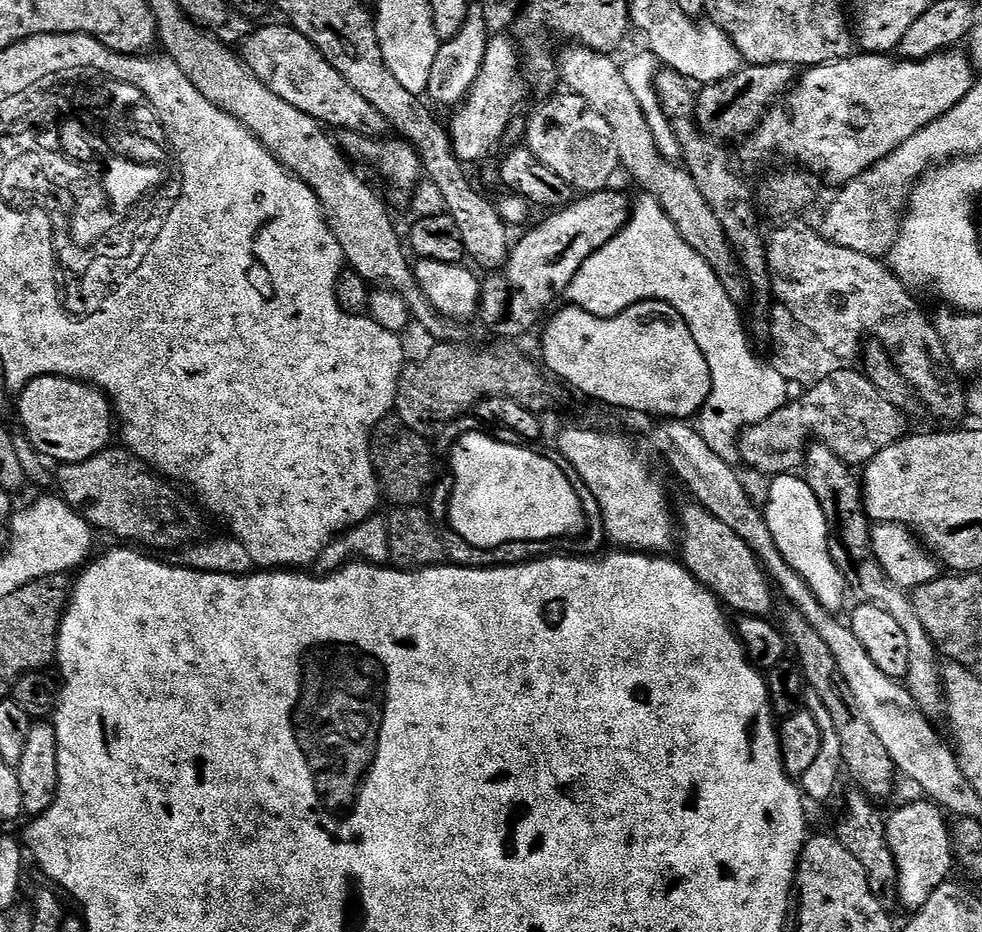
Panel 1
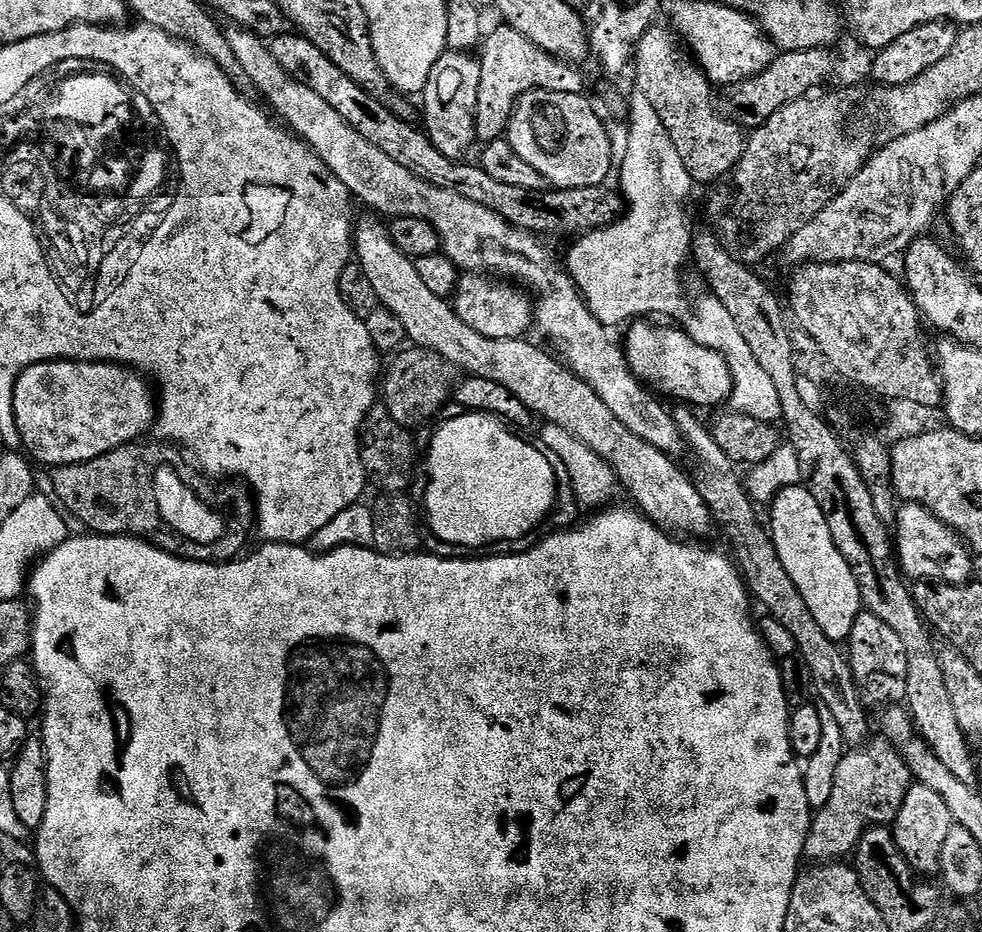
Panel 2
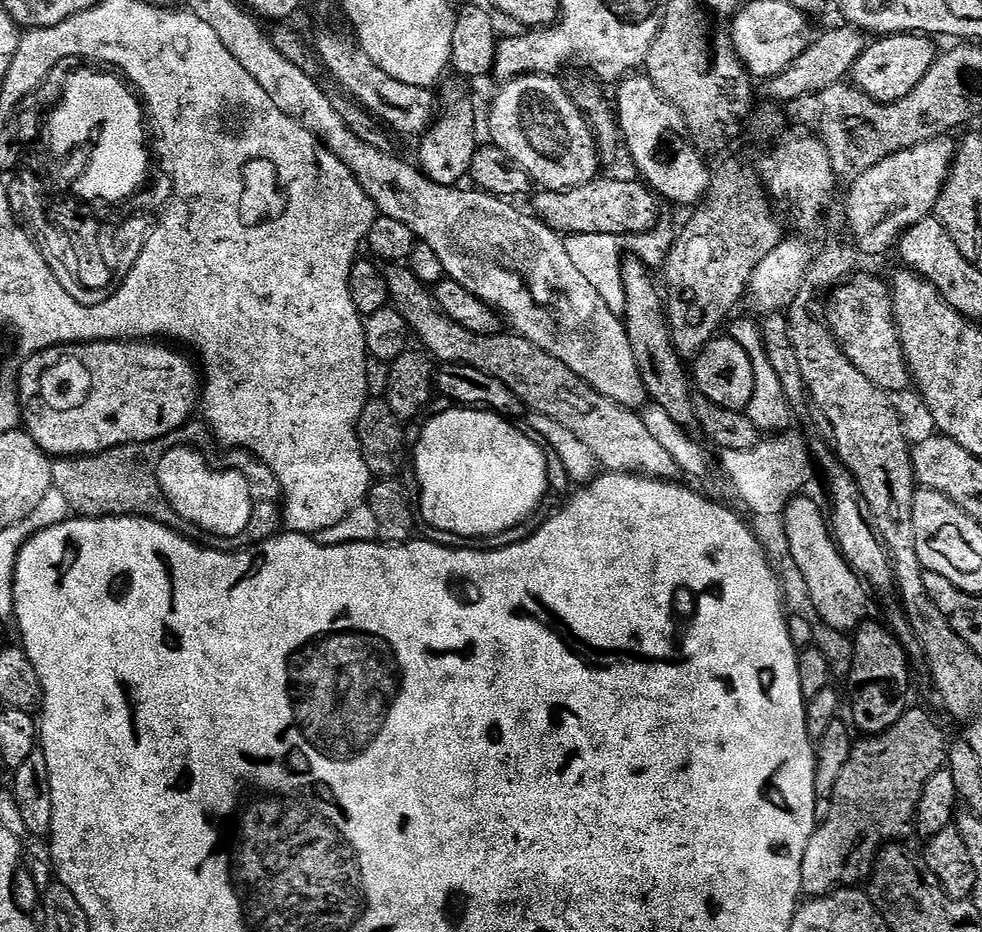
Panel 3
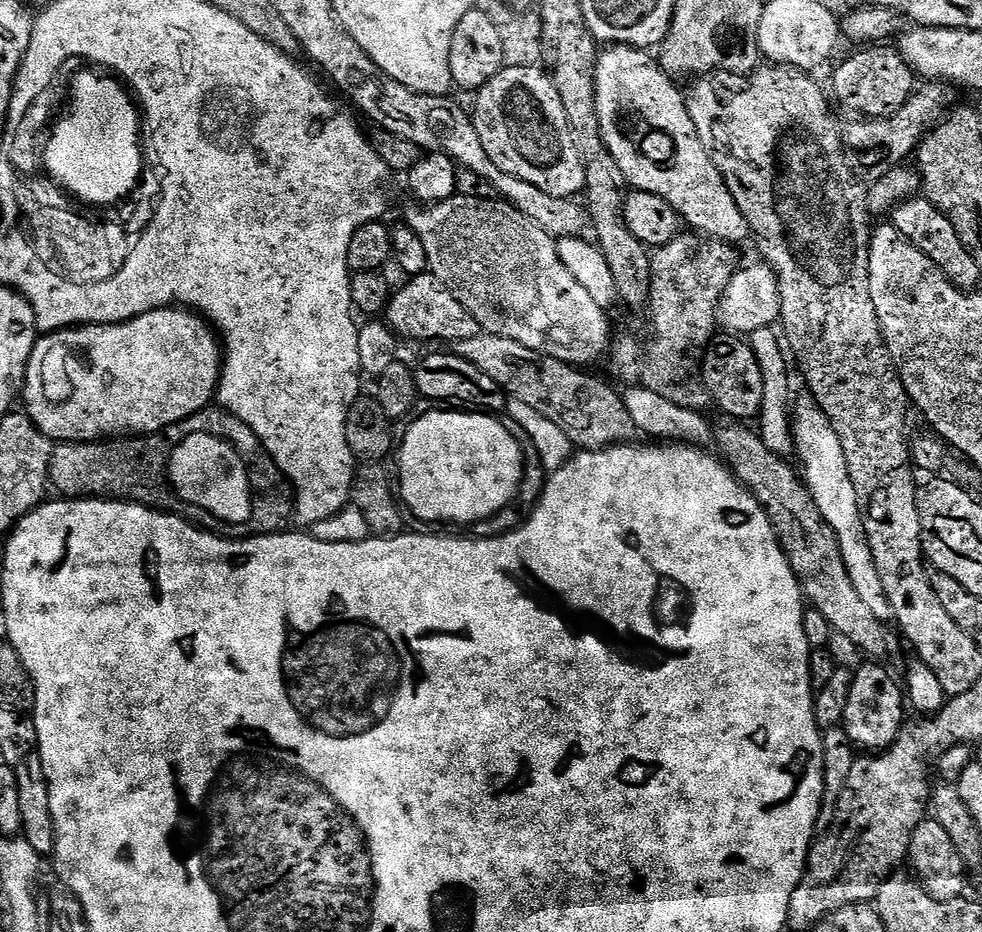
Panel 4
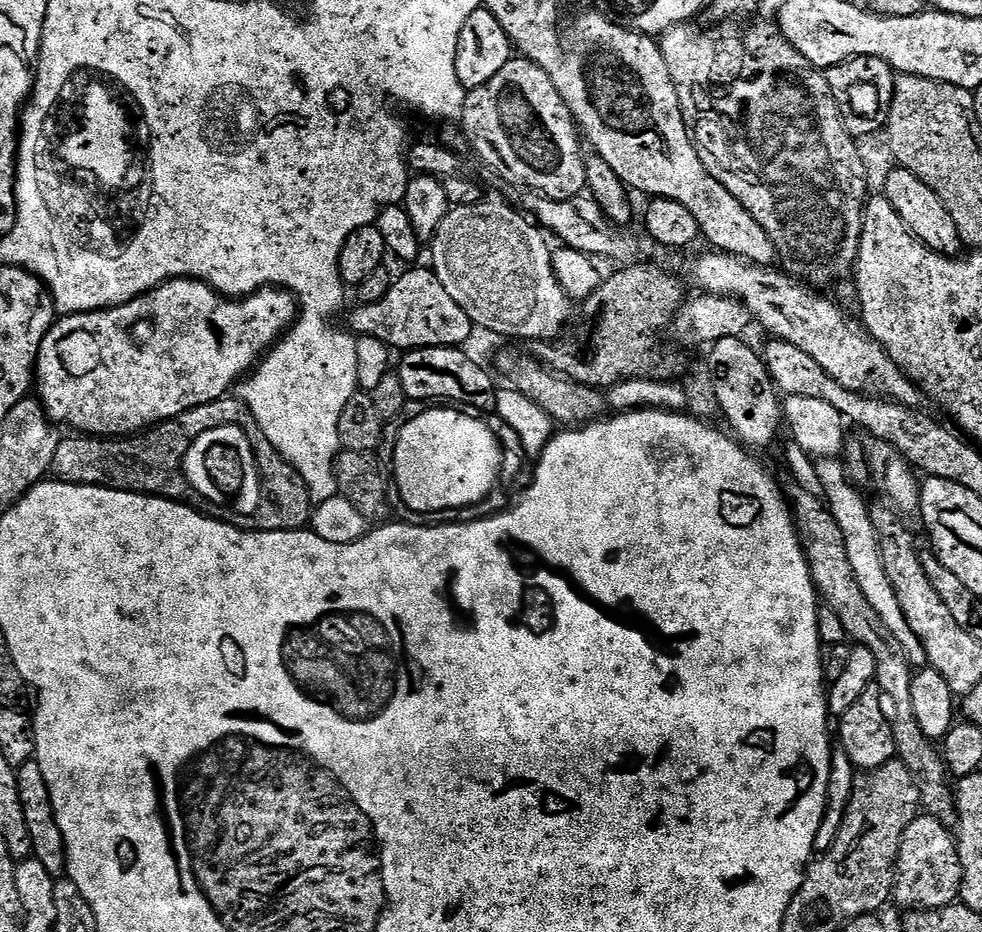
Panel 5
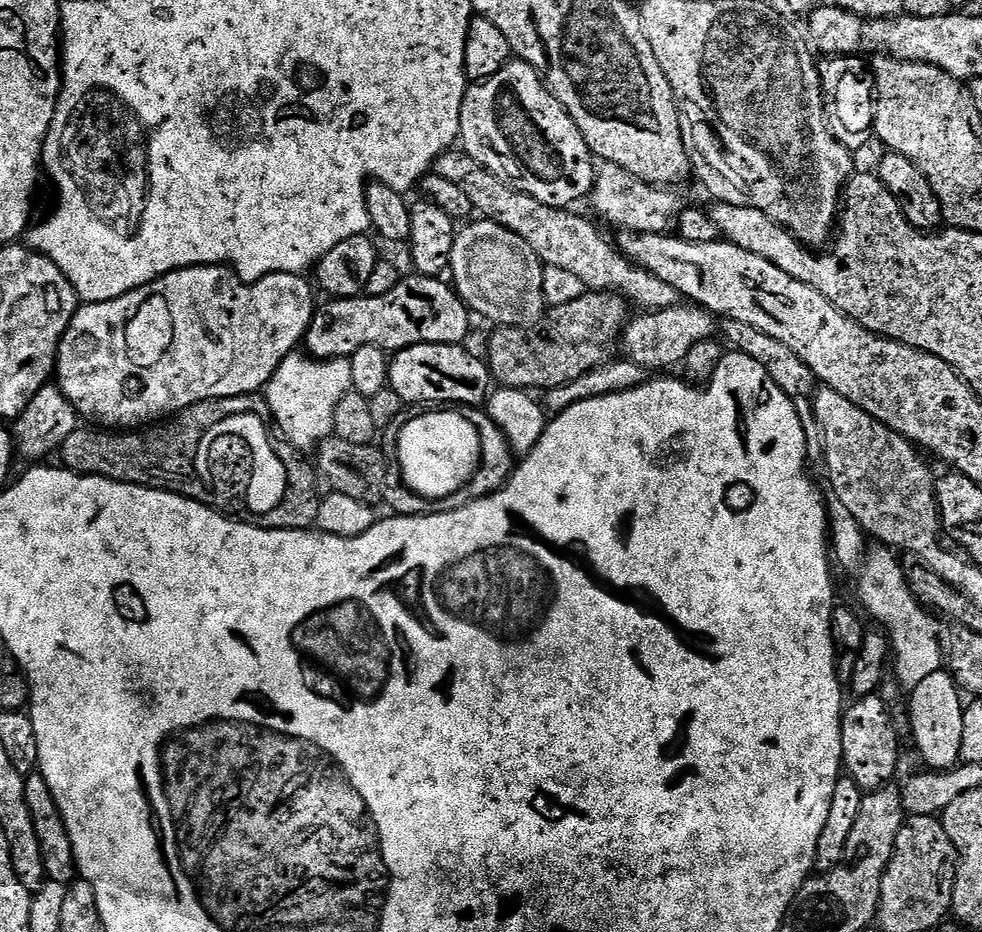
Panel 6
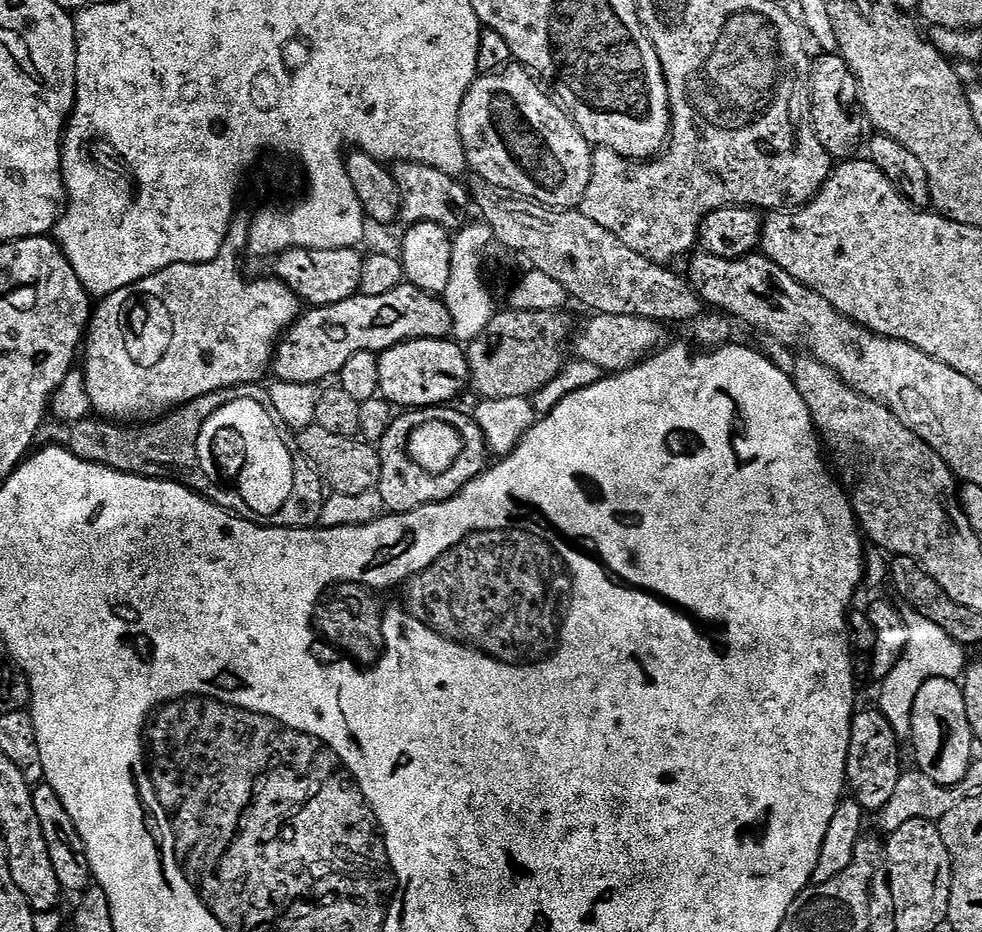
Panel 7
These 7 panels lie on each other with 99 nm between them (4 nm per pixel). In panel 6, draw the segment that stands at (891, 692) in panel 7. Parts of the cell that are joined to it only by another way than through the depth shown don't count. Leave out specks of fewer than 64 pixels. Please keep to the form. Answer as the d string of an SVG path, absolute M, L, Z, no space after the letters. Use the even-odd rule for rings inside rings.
M887 546L869 547L858 580L860 600L865 608L863 611L869 617L872 615L878 623L885 624L880 626L886 629L890 637L894 660L900 663L900 687L911 690L921 685L930 674L943 669L946 664L946 644L942 639L942 628L940 632L939 626L936 625L937 617L921 604L910 590L901 557Z

